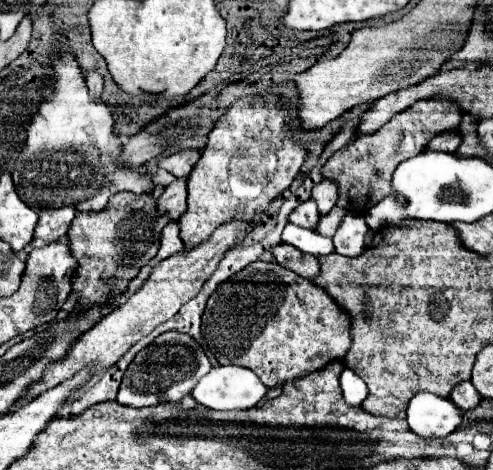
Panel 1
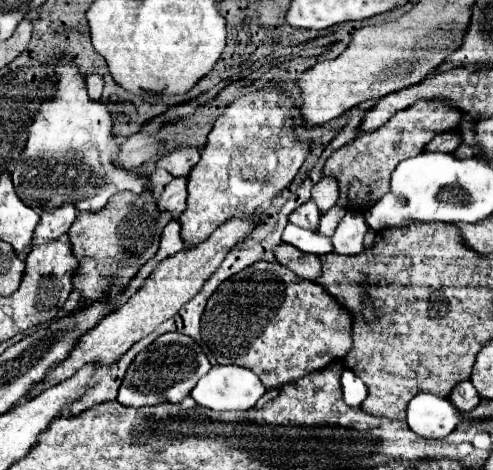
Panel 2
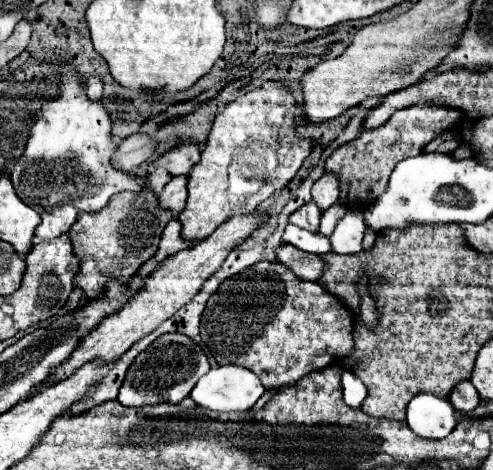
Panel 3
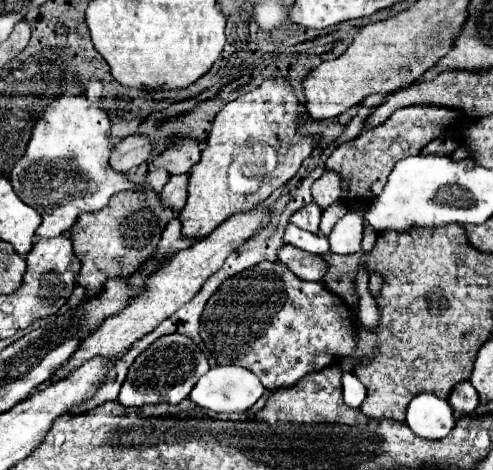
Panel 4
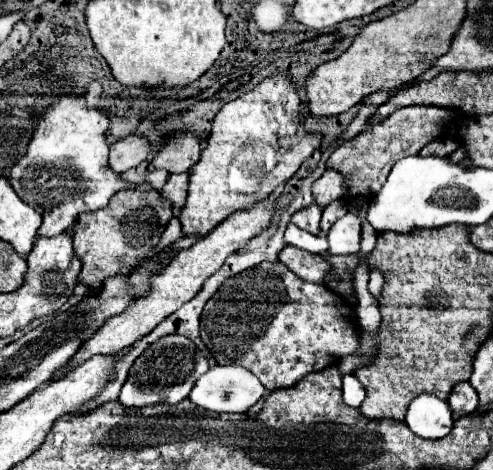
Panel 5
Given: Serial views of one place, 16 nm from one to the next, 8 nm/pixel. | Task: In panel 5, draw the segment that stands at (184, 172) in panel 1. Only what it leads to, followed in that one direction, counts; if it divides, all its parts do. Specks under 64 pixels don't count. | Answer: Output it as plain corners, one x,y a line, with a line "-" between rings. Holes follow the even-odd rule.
176,134
168,138
168,144
154,156
156,168
166,168
170,174
182,174
188,172
198,160
200,160
202,140
188,134

